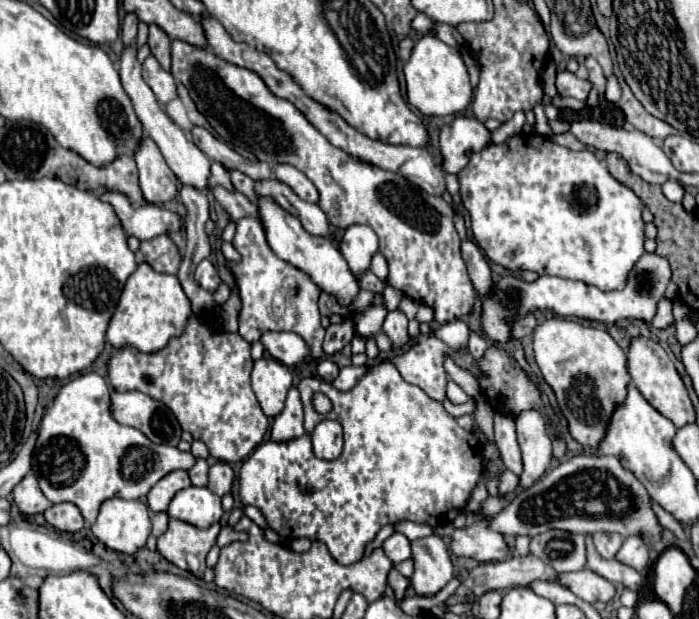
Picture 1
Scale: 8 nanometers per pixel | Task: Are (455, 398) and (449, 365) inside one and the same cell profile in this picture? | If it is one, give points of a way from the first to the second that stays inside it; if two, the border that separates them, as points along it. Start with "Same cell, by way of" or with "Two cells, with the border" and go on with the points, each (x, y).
Two cells, with the border (449, 380), (453, 380), (453, 382), (456, 382), (456, 384), (458, 384), (471, 398)

